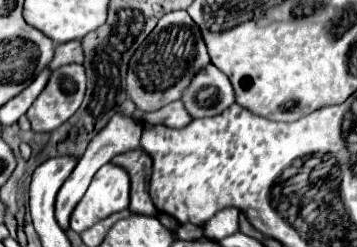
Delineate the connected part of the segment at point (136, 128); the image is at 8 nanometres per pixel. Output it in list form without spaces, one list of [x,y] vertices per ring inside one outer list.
[[[114,115],[112,121],[108,121],[108,125],[98,133],[98,137],[94,137],[94,141],[90,141],[90,145],[86,147],[86,153],[80,157],[76,169],[72,171],[72,177],[66,179],[66,183],[62,185],[62,189],[58,191],[58,197],[56,197],[56,221],[58,225],[66,231],[70,227],[70,215],[72,215],[72,209],[74,205],[82,199],[84,191],[88,189],[94,173],[106,165],[114,155],[120,155],[124,151],[130,151],[130,149],[138,149],[140,145],[140,135],[144,131],[144,125],[136,119],[136,117],[122,117],[122,115]]]

